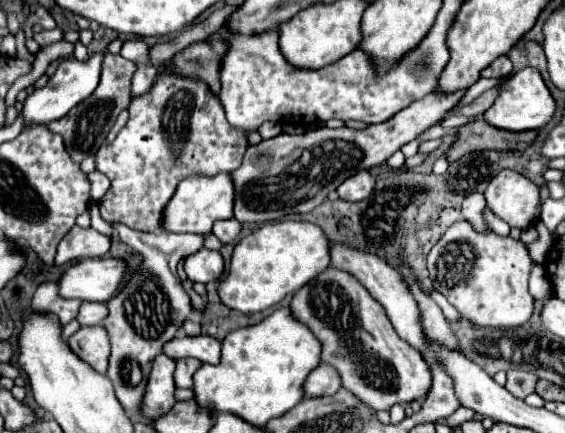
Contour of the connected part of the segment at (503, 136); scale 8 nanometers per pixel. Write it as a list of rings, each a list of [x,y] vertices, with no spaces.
[[[475,120],[473,124],[467,124],[459,130],[459,140],[451,146],[447,152],[449,162],[455,162],[457,158],[473,152],[473,150],[523,150],[531,146],[537,140],[535,130],[525,130],[525,132],[509,132],[501,130],[497,126],[489,126],[485,120]]]

